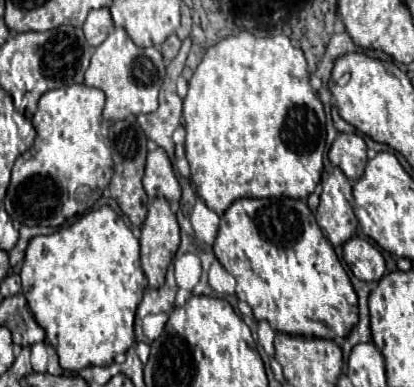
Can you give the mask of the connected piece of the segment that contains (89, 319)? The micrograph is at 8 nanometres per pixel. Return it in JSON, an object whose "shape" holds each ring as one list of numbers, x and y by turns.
{"shape":[[103,205,95,211,89,211,85,213,83,217,79,217,73,225,67,225,67,227,61,227,59,231,55,233,49,233,49,235,37,235,29,241,27,245,27,251,25,251,25,261,23,261,23,267,21,267,21,283,23,283,23,295,27,297,27,303,29,303,29,309,35,317,35,321,45,329,51,345,55,347,57,355,59,355,59,363,63,369,67,371,81,371,89,365,109,365,113,363,113,357,117,353,125,353,131,345,133,345,133,321,135,321,135,311,137,311,137,305,141,301,141,293,143,289,147,287,147,281,145,281,145,275,143,275,143,269,141,269,140,263,140,244,137,241,137,237,127,229,123,217,119,217,109,205]]}

